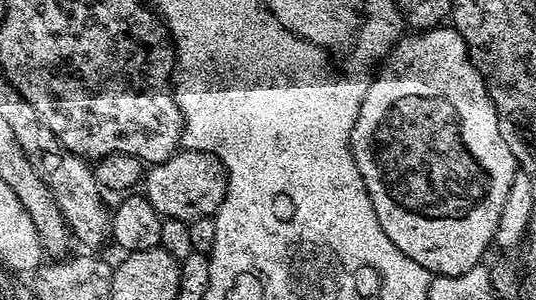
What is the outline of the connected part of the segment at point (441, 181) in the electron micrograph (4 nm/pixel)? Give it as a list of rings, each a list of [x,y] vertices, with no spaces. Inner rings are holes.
[[[450,24],[434,26],[432,30],[420,30],[400,37],[391,47],[391,53],[378,67],[377,73],[372,77],[369,88],[365,92],[365,100],[359,109],[355,127],[351,133],[351,151],[355,157],[357,168],[361,172],[361,180],[365,180],[365,188],[369,192],[369,200],[373,200],[373,212],[377,212],[377,220],[381,220],[381,228],[409,260],[421,264],[432,276],[457,276],[467,273],[474,266],[484,261],[483,253],[493,246],[495,233],[498,230],[498,221],[501,217],[501,208],[504,207],[505,198],[509,193],[511,182],[517,169],[515,154],[503,135],[501,115],[495,110],[495,102],[487,91],[486,81],[480,67],[471,63],[472,51],[467,41],[460,36],[459,31]]]

